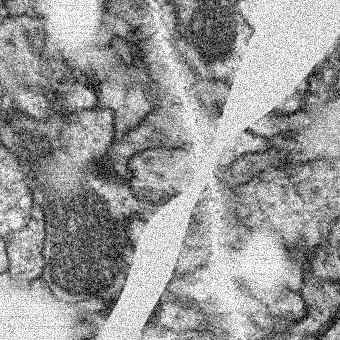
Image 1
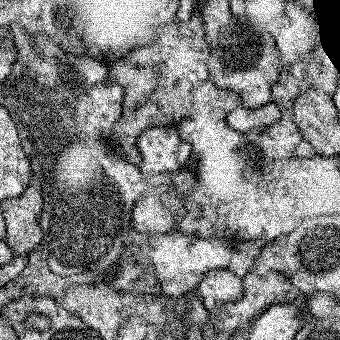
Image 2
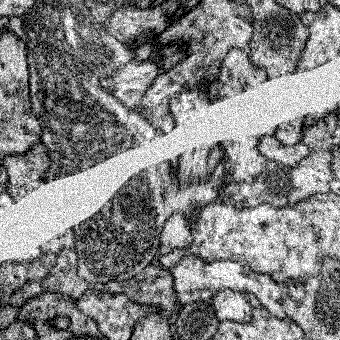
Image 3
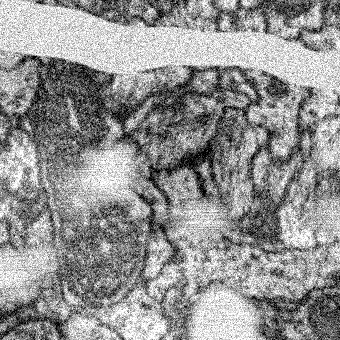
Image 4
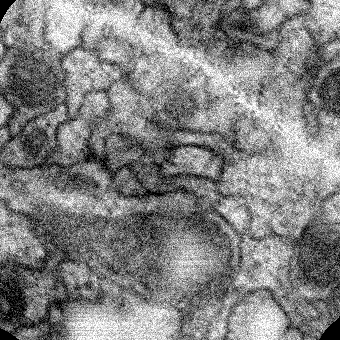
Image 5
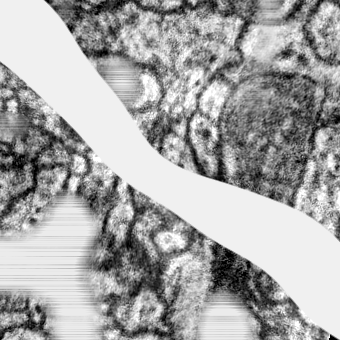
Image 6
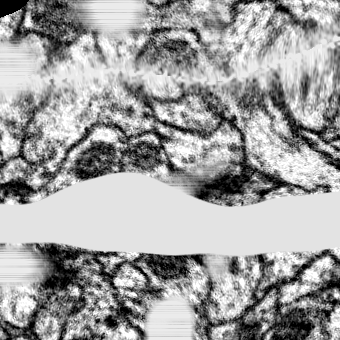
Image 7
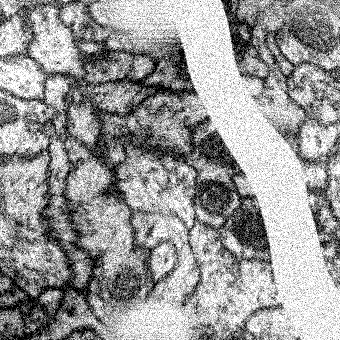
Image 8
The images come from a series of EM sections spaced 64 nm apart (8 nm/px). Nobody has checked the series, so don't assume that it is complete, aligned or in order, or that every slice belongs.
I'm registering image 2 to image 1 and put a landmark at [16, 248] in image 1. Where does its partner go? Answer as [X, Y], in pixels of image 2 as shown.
[13, 215]

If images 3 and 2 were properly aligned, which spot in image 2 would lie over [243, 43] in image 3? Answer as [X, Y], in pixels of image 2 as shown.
[206, 74]

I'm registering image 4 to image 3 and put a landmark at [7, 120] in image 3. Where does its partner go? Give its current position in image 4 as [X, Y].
[18, 198]

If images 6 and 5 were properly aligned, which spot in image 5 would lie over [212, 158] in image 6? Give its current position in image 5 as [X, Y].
[180, 195]

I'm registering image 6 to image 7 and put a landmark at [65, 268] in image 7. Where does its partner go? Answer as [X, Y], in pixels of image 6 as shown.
[23, 120]

